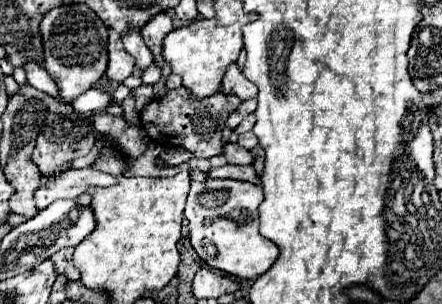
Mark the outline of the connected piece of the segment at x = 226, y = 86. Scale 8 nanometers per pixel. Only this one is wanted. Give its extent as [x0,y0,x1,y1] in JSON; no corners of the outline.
[223,63,257,101]

